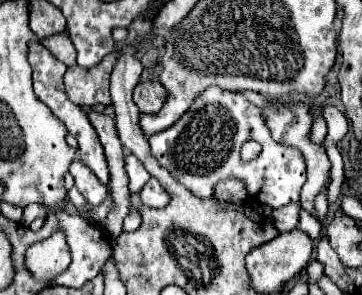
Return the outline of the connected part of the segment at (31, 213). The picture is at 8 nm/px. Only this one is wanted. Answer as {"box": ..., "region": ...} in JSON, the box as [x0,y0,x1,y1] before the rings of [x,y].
{"box":[22,204,49,226],"region":[[[30,204],[24,208],[22,223],[28,226],[33,219],[45,218],[49,213],[48,207],[41,204]]]}

